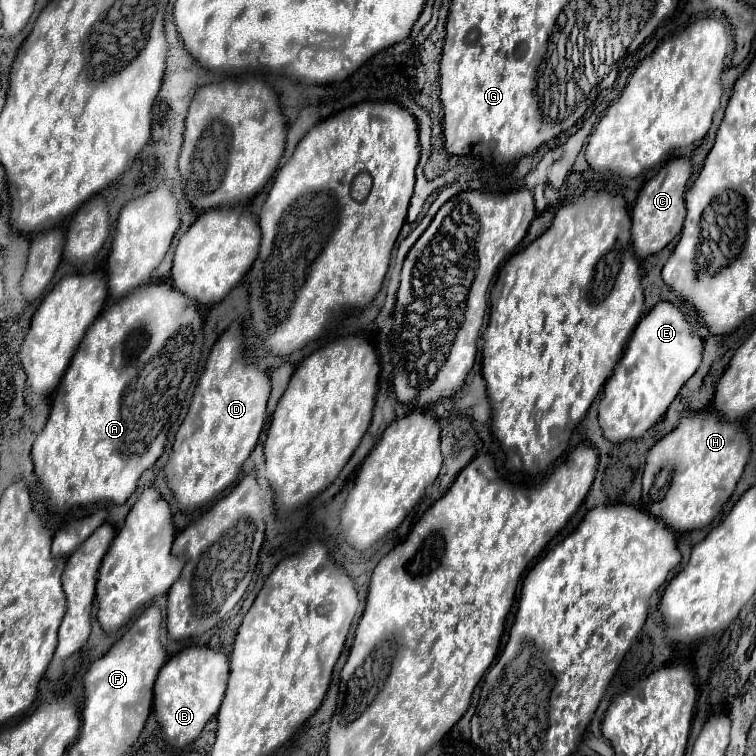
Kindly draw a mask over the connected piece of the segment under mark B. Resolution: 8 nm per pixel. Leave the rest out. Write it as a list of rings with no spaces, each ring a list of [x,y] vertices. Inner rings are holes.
[[[207,646],[185,648],[161,668],[153,690],[153,710],[171,746],[185,748],[201,734],[205,724],[217,714],[221,706],[227,688],[227,678],[229,678],[227,656]]]

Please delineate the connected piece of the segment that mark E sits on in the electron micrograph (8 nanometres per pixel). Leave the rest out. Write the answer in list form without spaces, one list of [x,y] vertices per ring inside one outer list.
[[[659,302],[637,324],[627,350],[607,380],[599,404],[599,424],[611,442],[641,438],[669,408],[701,364],[703,340],[691,334],[687,318],[671,302]]]

